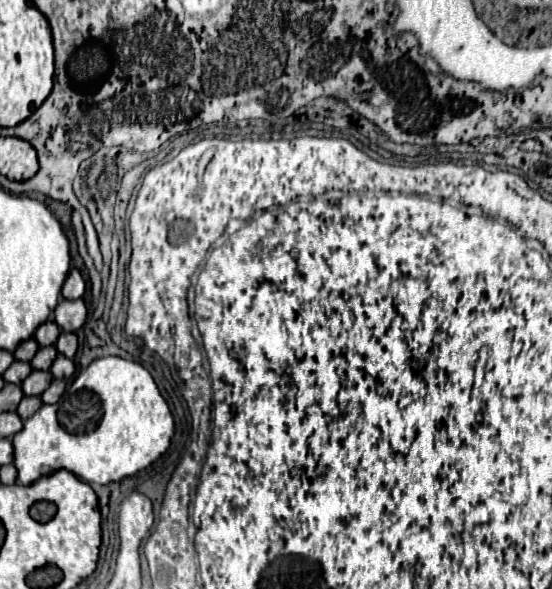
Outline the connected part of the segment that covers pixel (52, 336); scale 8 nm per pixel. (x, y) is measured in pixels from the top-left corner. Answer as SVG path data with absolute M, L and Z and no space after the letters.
M52 320L40 324L38 330L34 332L34 338L36 338L36 342L38 342L40 346L52 346L58 336L60 336L60 328L58 328L58 324L54 324Z

